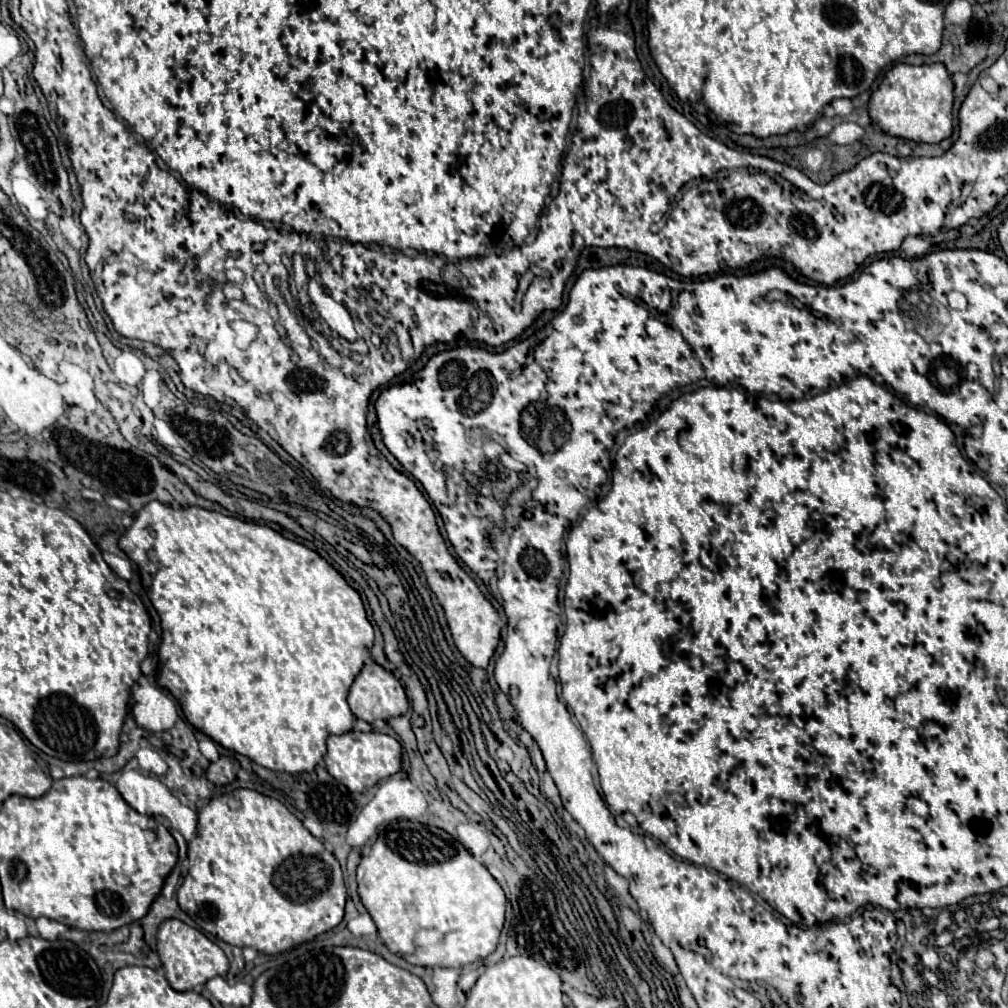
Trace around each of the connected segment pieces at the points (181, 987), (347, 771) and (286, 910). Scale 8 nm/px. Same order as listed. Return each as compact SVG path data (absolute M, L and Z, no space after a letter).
M168 919L158 929L158 955L166 973L168 983L176 991L190 991L198 985L204 985L208 979L220 975L224 977L228 973L228 959L224 951L212 943L202 931L178 921Z
M350 731L344 735L330 735L326 745L328 751L324 755L324 763L328 773L354 793L362 793L364 789L374 787L378 781L396 775L402 769L402 747L394 737L384 733Z
M236 789L230 793L230 797L228 797L228 793L212 797L202 809L198 809L198 831L196 831L196 837L188 843L188 861L190 861L190 871L178 889L178 903L180 903L182 911L186 911L202 931L222 939L224 943L230 943L236 947L254 947L260 953L276 955L276 953L284 953L284 951L292 949L294 945L310 941L320 933L334 929L344 917L346 885L344 885L340 863L336 861L336 857L326 853L324 843L320 839L316 839L280 801L266 797L262 793L256 793L250 789Z

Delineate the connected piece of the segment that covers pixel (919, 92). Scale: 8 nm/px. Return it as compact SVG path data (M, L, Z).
M942 63L932 65L894 65L882 79L880 87L870 97L870 117L884 133L894 137L912 139L918 143L940 143L952 135L952 105L954 85L952 77Z

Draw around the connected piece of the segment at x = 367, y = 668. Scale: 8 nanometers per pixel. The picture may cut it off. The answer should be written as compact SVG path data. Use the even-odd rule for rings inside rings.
M368 659L362 667L362 671L358 673L358 677L354 679L352 687L350 687L350 695L348 695L348 705L352 709L352 713L358 717L358 719L364 719L368 723L374 723L378 719L382 721L388 721L392 717L400 717L408 711L410 703L406 699L406 693L404 693L404 687L400 685L400 681L386 669L382 669L376 661Z

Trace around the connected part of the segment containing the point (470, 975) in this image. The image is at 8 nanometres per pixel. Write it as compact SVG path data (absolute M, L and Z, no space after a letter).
M474 967L464 969L462 975L460 975L460 981L458 981L458 987L466 993L466 991L470 991L470 987L476 983L476 979L478 979L478 971L476 971Z

